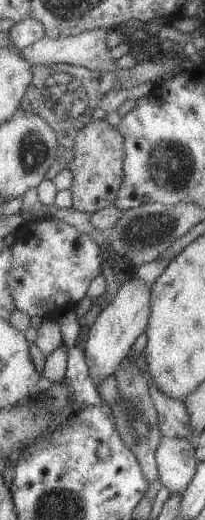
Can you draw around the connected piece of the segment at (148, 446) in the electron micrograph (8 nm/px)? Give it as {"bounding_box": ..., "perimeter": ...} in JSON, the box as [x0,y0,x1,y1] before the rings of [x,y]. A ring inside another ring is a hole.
{"bounding_box":[108,362,160,484],"perimeter":[[[129,362],[124,369],[114,371],[116,377],[116,386],[120,395],[120,400],[108,409],[114,417],[114,424],[118,431],[119,437],[123,443],[130,449],[140,467],[143,477],[148,484],[158,479],[158,469],[154,458],[154,449],[159,441],[160,429],[156,420],[156,411],[153,407],[147,384],[143,377],[142,371],[137,369],[133,363]]]}

